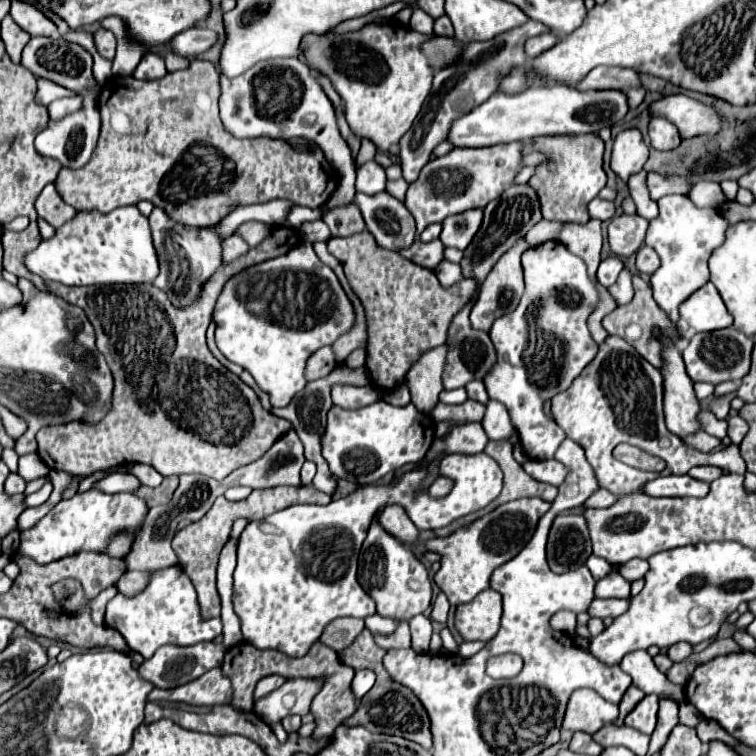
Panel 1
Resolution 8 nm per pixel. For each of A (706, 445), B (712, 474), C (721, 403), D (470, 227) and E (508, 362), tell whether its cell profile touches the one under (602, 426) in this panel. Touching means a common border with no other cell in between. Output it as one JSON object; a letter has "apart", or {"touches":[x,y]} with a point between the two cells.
{"A":{"touches":[698,449]},"B":{"touches":[705,465]},"C":"apart","D":"apart","E":{"touches":[577,375]}}

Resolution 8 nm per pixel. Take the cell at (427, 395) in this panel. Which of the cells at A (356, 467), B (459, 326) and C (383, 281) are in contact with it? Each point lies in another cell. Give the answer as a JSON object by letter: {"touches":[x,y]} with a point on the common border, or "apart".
{"A":{"touches":[418,409]},"B":{"touches":[445,366]},"C":{"touches":[420,359]}}

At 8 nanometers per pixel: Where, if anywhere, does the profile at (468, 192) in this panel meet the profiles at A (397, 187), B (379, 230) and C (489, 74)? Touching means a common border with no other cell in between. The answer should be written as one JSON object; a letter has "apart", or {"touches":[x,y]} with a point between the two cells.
{"A":{"touches":[406,192]},"B":{"touches":[413,218]},"C":{"touches":[420,171]}}

